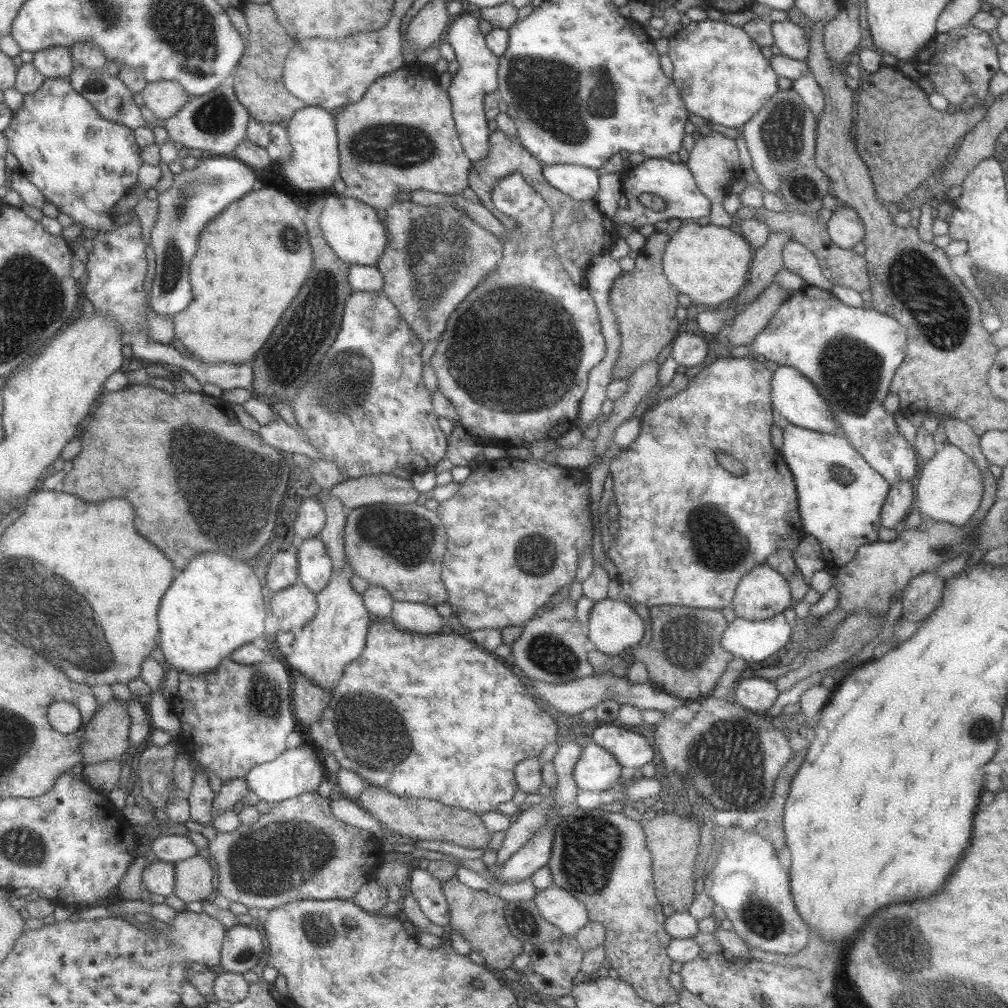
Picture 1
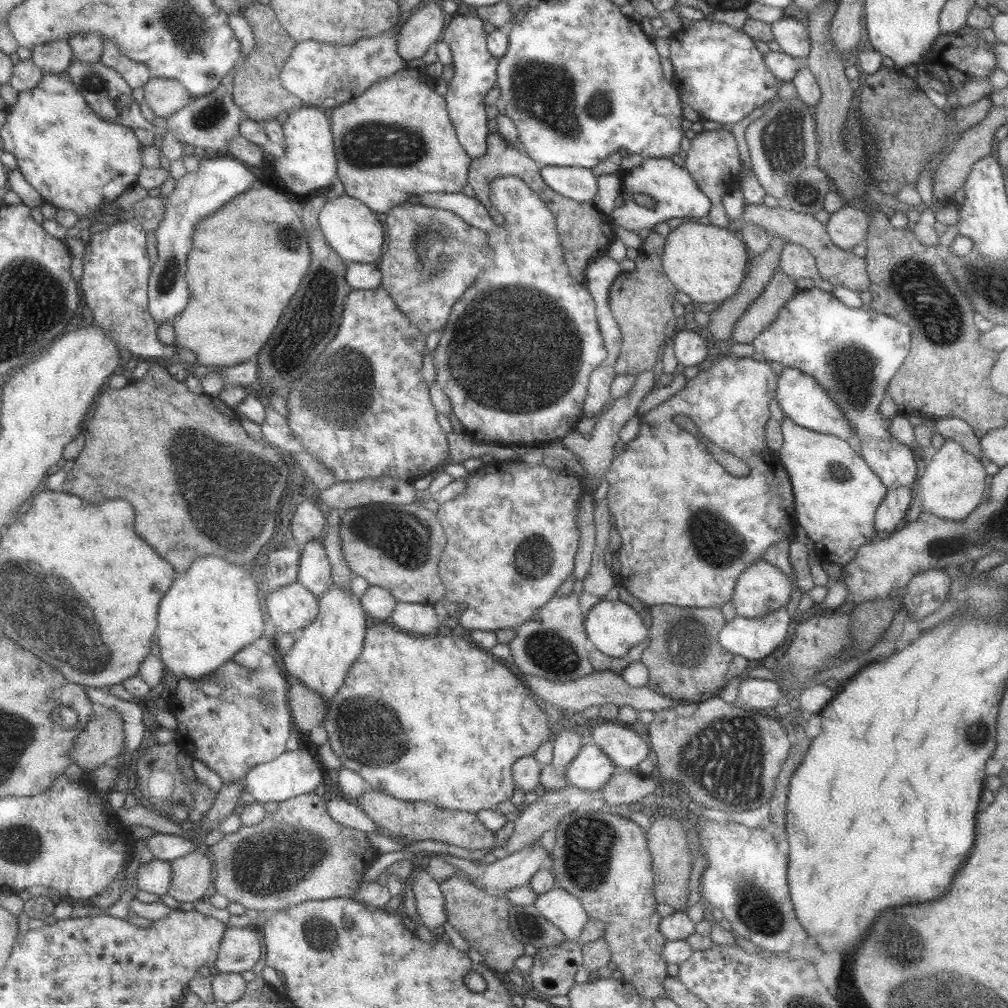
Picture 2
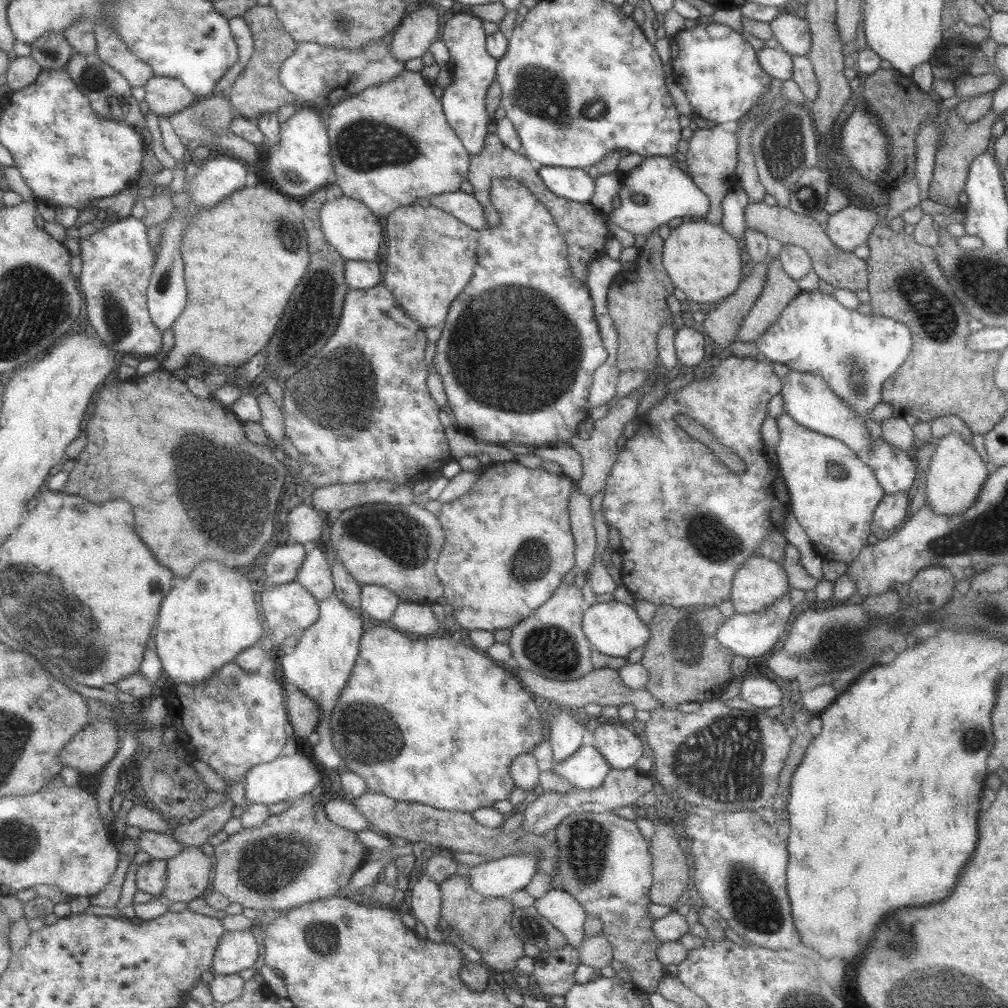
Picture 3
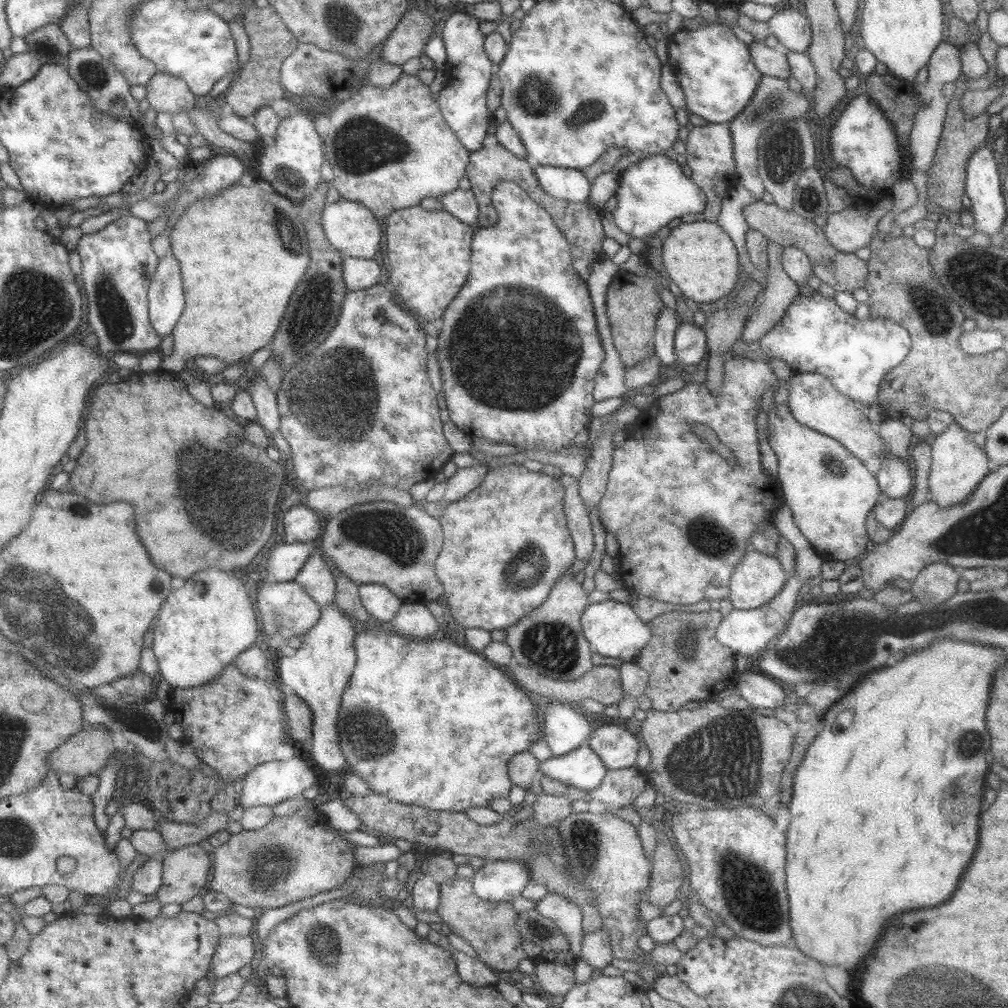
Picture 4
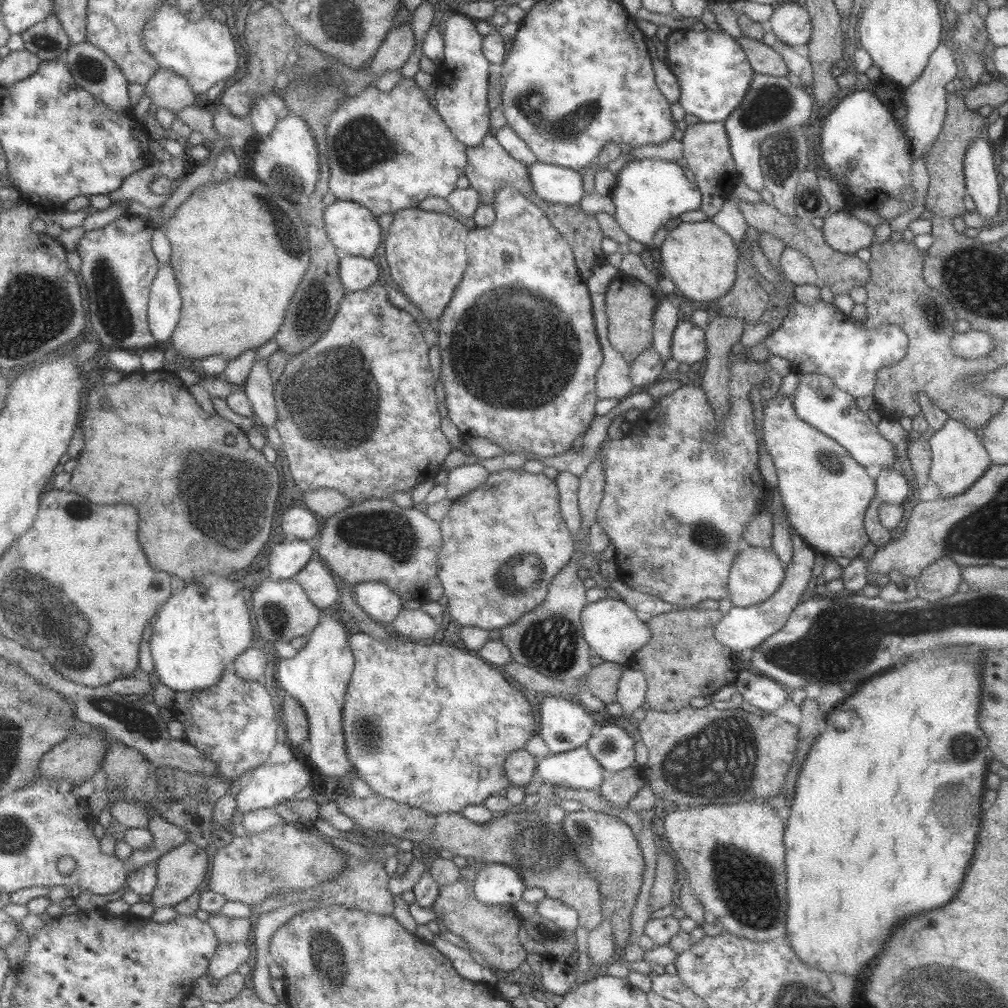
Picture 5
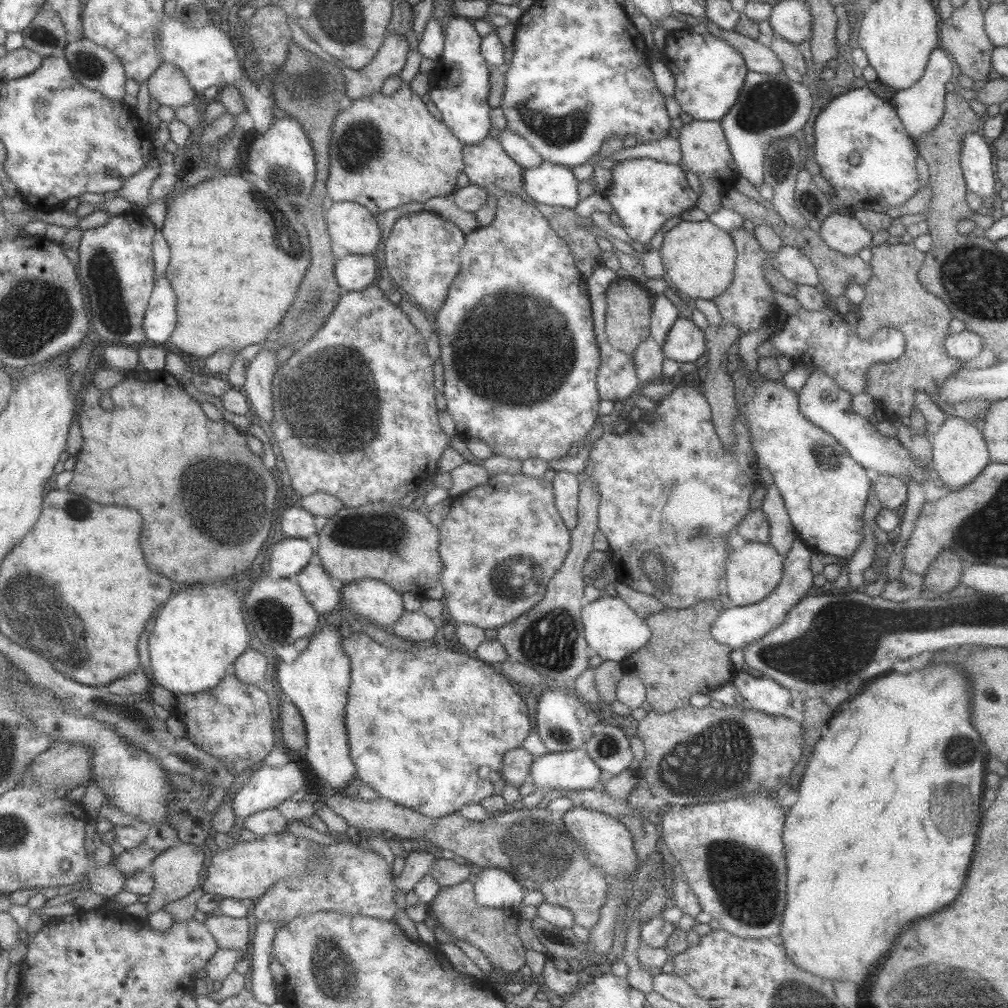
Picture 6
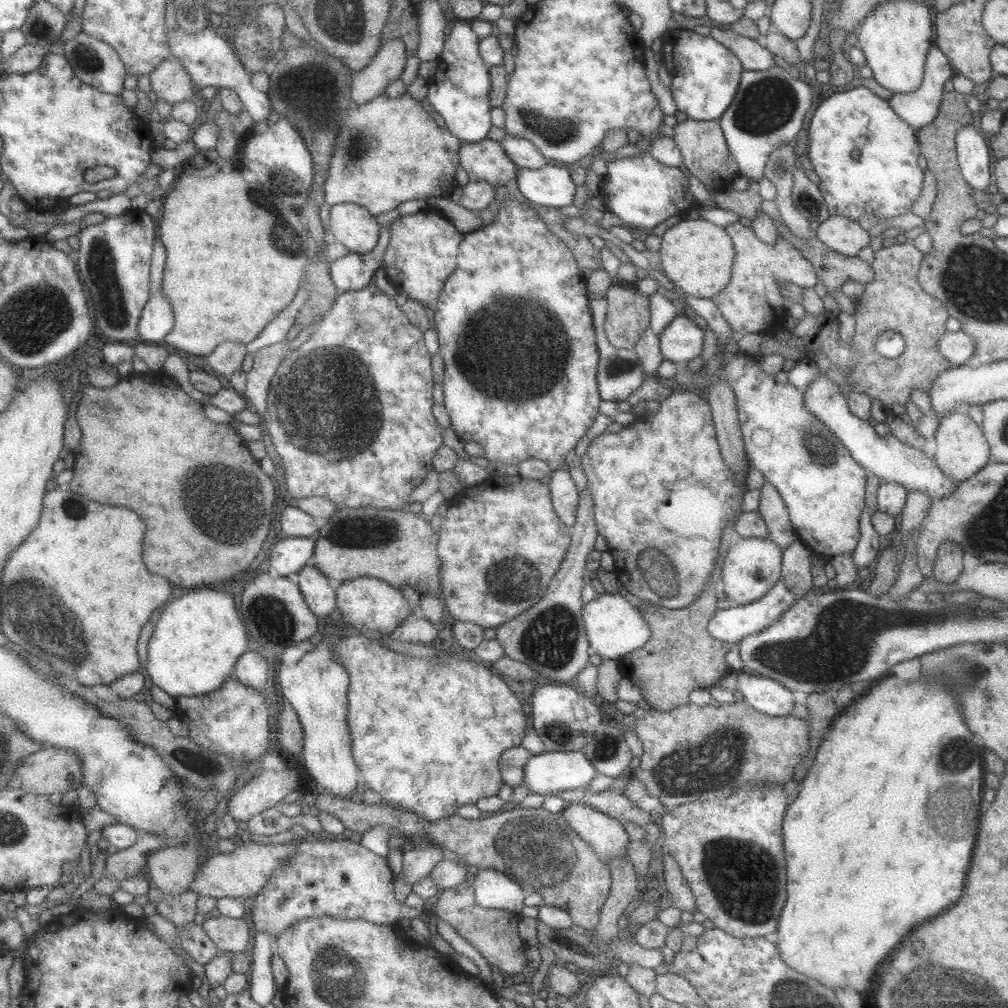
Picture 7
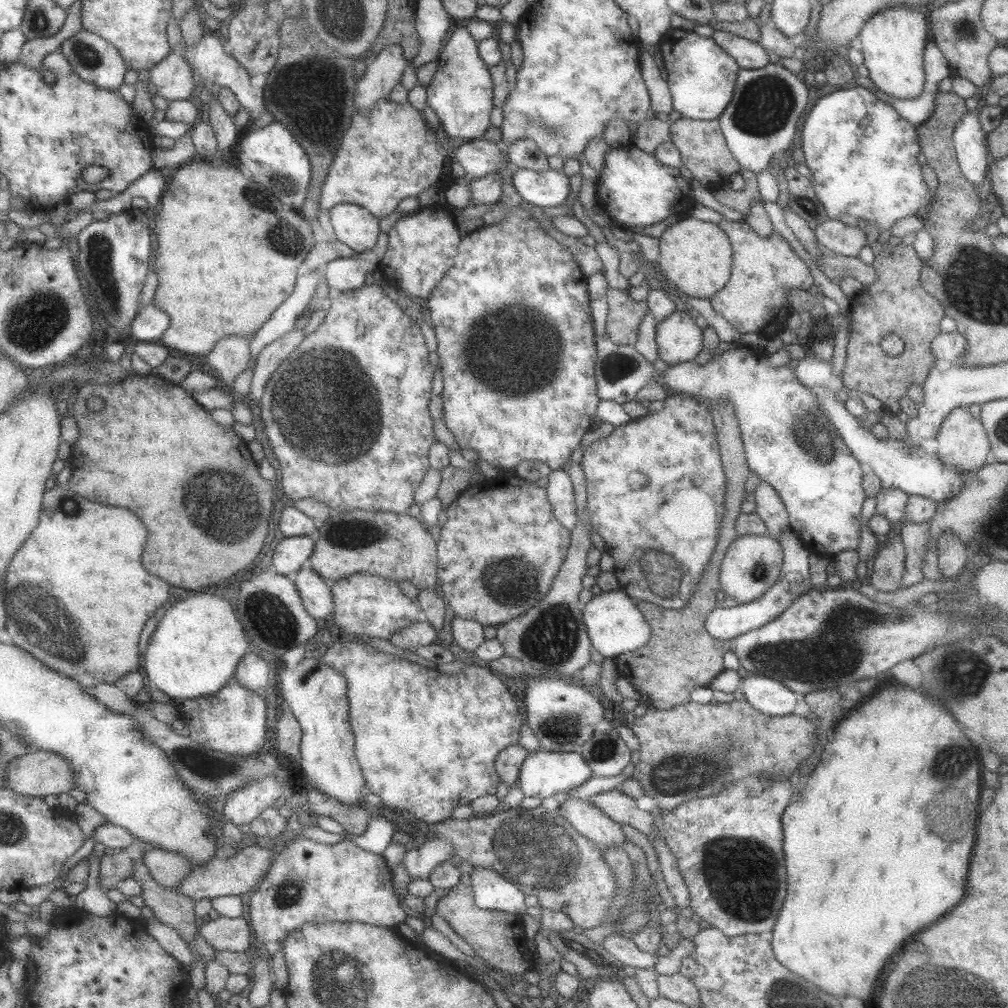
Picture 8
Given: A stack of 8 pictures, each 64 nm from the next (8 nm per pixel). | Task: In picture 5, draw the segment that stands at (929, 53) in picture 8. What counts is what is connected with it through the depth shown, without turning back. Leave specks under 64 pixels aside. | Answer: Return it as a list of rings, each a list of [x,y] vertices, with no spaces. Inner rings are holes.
[[[941,44],[930,55],[929,64],[920,78],[902,92],[902,101],[904,101],[904,107],[906,107],[905,136],[912,146],[915,159],[921,158],[923,160],[923,154],[932,149],[940,130],[943,130],[948,102],[946,84],[953,82],[957,74],[958,64],[956,64],[955,47]]]

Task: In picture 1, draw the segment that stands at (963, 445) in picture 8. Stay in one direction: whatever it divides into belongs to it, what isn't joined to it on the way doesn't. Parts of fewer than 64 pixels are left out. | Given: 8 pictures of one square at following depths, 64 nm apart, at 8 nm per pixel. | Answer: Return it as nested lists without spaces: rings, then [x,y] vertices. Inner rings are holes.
[[[946,443],[925,463],[925,468],[916,480],[918,508],[923,517],[940,523],[964,526],[979,509],[985,493],[984,479],[978,465],[961,448]]]

